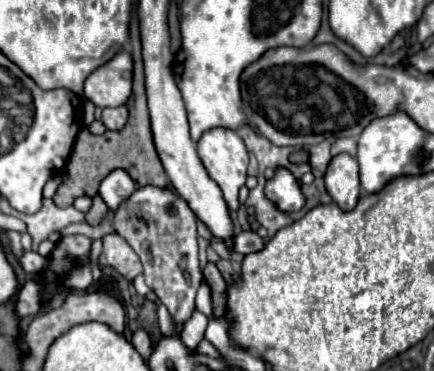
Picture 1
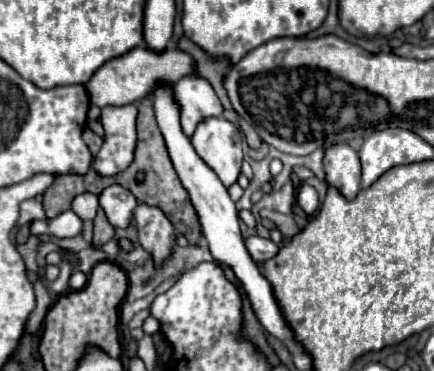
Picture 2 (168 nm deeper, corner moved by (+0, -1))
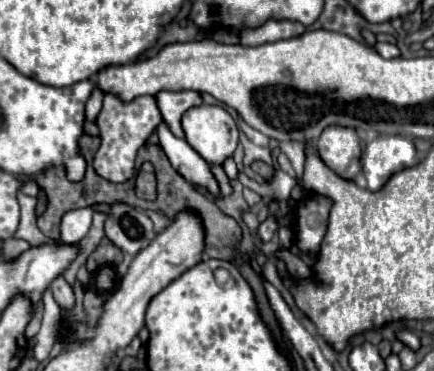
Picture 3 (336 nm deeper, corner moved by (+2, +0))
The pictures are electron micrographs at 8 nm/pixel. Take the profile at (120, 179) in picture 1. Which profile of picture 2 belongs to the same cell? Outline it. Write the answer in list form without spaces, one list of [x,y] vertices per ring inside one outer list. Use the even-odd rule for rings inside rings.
[[[109,186],[101,192],[99,204],[107,214],[113,228],[129,228],[133,222],[133,210],[137,206],[135,196],[123,186]]]

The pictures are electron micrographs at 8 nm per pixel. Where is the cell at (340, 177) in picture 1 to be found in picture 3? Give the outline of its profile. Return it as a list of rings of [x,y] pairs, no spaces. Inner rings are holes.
[[[329,127],[317,141],[317,153],[323,163],[343,179],[361,175],[361,147],[353,129]]]

